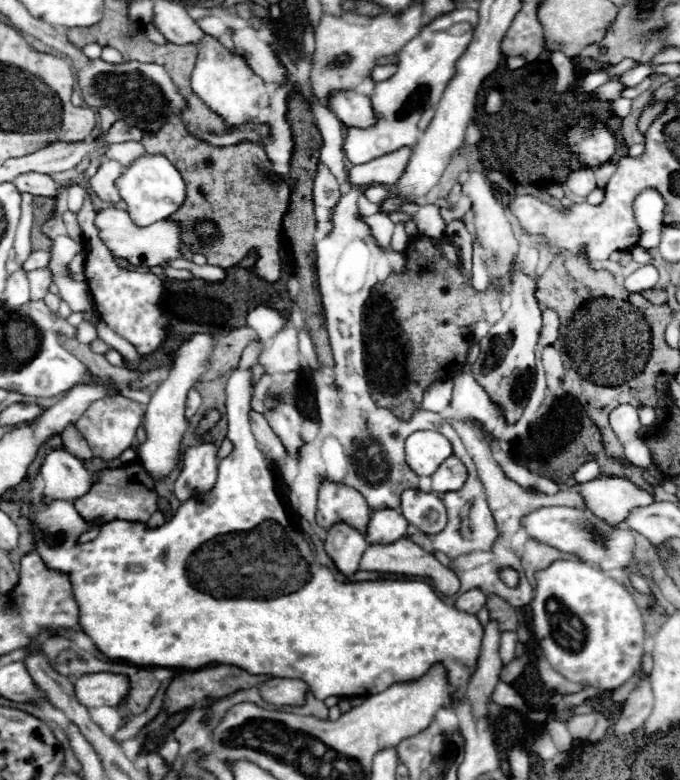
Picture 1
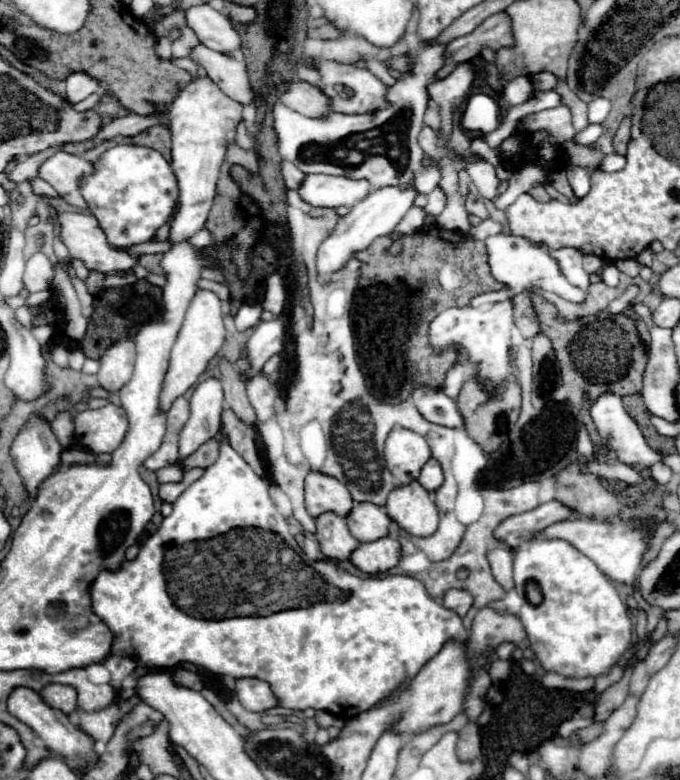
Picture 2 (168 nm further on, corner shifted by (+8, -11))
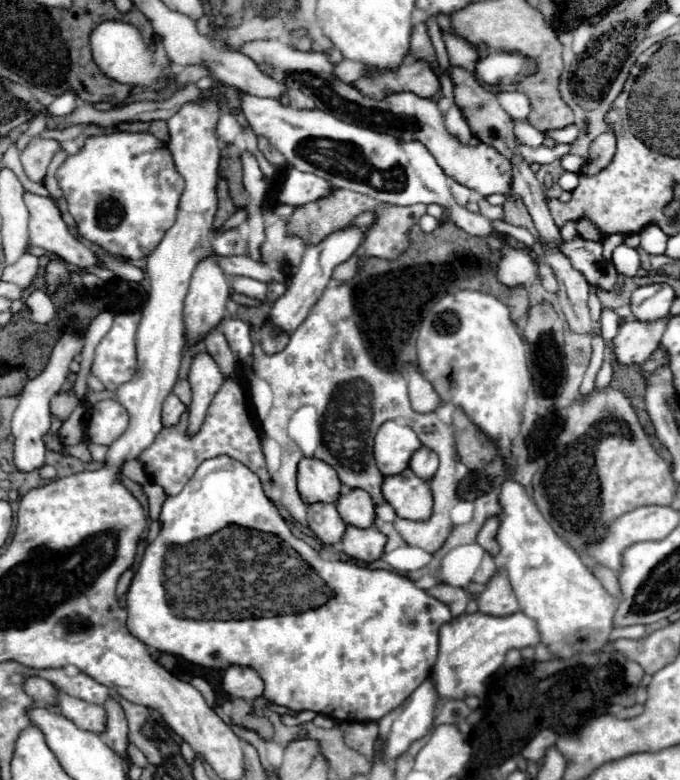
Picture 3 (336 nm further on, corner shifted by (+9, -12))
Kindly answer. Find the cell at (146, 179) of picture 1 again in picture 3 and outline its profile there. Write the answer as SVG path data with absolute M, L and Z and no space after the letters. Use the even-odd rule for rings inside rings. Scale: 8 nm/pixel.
M109 133L101 137L89 137L85 147L69 155L57 169L59 187L69 203L69 211L77 221L79 233L101 245L105 251L123 259L147 257L163 239L165 231L175 223L179 195L183 191L183 179L173 167L173 157L163 141L145 133Z

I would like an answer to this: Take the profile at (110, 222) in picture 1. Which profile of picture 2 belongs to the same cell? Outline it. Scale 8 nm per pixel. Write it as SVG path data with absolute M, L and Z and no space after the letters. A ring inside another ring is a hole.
M56 212L50 222L56 222L60 226L60 240L66 244L70 250L70 256L84 262L88 270L98 270L104 274L116 274L122 270L132 270L132 266L138 262L138 258L126 254L124 250L118 250L108 244L106 234L98 226L94 216L86 216L86 212Z

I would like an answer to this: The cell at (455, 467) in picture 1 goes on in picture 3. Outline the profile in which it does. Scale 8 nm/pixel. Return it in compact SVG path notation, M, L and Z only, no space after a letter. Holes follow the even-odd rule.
M421 447L419 451L415 451L415 453L413 453L413 459L411 459L411 463L409 463L409 469L411 469L417 477L421 477L421 479L425 479L425 481L429 481L429 479L435 475L437 467L439 467L437 455L435 455L433 451L429 451L427 447Z

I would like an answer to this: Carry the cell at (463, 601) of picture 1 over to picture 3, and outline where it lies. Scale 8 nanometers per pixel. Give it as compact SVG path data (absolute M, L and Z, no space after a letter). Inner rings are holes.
M439 583L433 589L429 589L429 595L439 599L441 603L445 603L455 617L463 615L465 609L467 609L467 603L469 603L469 595L465 593L465 589L451 587L451 585L445 585L445 583Z

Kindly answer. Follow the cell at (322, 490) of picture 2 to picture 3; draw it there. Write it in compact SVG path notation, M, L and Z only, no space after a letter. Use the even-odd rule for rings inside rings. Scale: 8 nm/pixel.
M301 459L297 475L299 495L307 505L313 503L335 503L341 495L341 481L337 473L327 463L319 459Z

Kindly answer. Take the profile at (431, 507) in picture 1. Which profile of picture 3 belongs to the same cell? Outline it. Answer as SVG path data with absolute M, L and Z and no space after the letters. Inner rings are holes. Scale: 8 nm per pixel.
M405 469L401 475L385 477L383 497L401 519L429 521L433 513L429 483L413 475L413 471L409 469Z

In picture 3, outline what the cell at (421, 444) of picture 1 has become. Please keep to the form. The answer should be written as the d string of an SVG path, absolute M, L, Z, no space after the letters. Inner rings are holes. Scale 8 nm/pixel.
M397 421L383 423L375 435L373 453L383 475L403 473L417 449L421 449L421 441L415 431Z

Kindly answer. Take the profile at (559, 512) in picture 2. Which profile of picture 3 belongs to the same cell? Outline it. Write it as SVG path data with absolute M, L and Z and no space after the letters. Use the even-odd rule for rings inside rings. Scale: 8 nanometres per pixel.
M491 517L483 529L479 531L479 537L477 537L477 543L489 551L491 555L497 555L499 553L499 543L497 543L497 529L499 529L499 519L497 517Z

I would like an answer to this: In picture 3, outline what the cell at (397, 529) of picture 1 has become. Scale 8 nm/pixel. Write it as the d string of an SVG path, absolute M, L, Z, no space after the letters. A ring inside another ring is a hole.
M347 491L337 501L337 511L347 525L367 529L375 525L375 503L367 491Z

